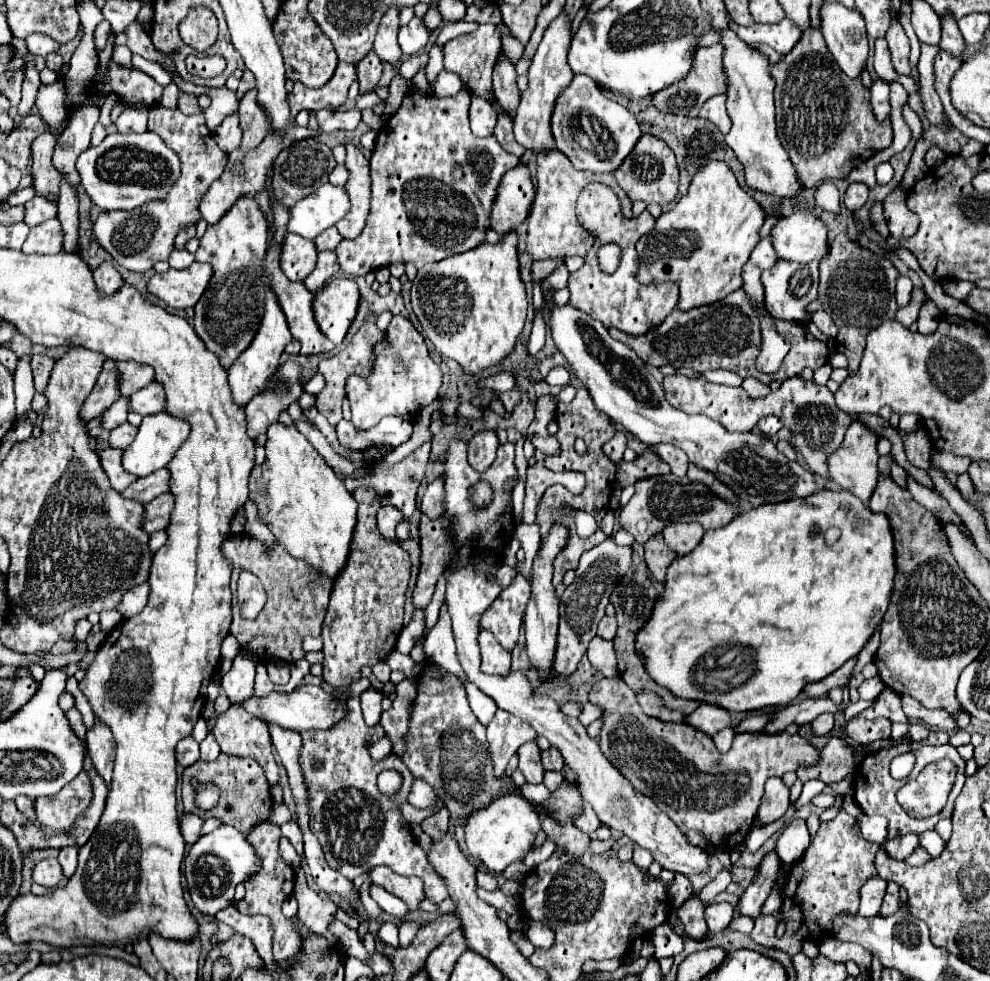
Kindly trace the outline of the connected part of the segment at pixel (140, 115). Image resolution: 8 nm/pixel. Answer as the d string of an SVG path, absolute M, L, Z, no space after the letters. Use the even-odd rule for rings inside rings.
M124 109L114 125L120 133L142 133L146 131L146 119L148 109Z

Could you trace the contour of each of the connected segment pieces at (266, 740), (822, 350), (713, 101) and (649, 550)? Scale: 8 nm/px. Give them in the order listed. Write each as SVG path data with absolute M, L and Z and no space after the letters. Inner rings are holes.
M230 705L230 709L216 719L212 735L218 741L222 753L234 755L234 757L252 757L252 759L256 759L262 765L262 769L266 771L268 783L270 785L280 783L278 765L274 761L274 751L272 751L272 739L270 739L270 733L268 733L268 725L262 719L254 717L252 713L246 713L246 709L242 709L240 705Z
M776 321L776 325L778 325L778 331L788 337L790 351L784 357L780 371L774 375L768 375L768 379L784 381L800 375L804 367L810 367L812 371L816 371L818 367L828 363L826 343L814 339L804 325L792 323L792 321Z
M714 95L714 97L710 97L710 99L702 105L698 117L712 121L722 133L728 133L728 131L730 131L730 117L728 117L728 113L726 113L726 97L724 97L724 95Z
M660 533L654 535L654 537L650 537L650 541L646 541L644 549L646 549L646 565L648 565L648 569L652 571L652 575L660 583L664 583L666 569L676 559L676 553L664 543L664 539L662 539Z

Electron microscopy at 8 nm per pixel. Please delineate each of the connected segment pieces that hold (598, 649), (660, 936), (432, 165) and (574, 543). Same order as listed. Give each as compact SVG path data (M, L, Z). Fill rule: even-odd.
M594 637L590 641L588 647L588 659L592 663L592 667L600 669L604 677L618 677L618 669L616 669L616 655L612 649L612 643L602 639L602 637Z
M668 923L660 925L660 927L652 933L652 943L654 943L654 947L656 947L656 953L654 953L656 959L674 957L674 955L682 953L682 949L684 949L684 939L678 937L678 935L668 927Z
M410 89L404 95L400 109L386 121L386 125L382 125L376 137L376 147L370 159L372 197L366 225L356 239L340 241L336 247L338 263L344 273L366 275L394 261L412 263L416 269L420 269L426 263L442 261L450 255L470 251L486 241L486 231L490 229L490 205L494 203L500 179L520 161L518 157L506 153L494 137L480 139L472 135L468 123L468 107L470 93L466 89L454 97L444 99L430 93L420 93L416 89ZM456 165L460 165L464 171L464 177L458 181L452 177Z
M570 529L570 543L566 545L566 549L564 549L564 551L556 557L556 561L554 561L554 585L560 585L560 583L562 583L562 577L564 577L566 571L578 567L578 559L580 559L580 555L582 555L584 551L594 549L594 547L600 545L604 539L606 539L606 533L600 531L600 529L598 529L596 535L590 537L590 539L580 539L580 537L576 535L576 531Z

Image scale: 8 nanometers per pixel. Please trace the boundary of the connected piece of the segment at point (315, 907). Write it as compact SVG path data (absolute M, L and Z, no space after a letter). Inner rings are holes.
M302 871L296 873L296 889L294 897L298 899L298 911L300 911L300 921L302 925L310 927L312 931L324 933L332 945L338 945L340 939L334 937L328 927L336 919L336 905L330 899L320 899L318 893L314 893L306 885L306 877Z

